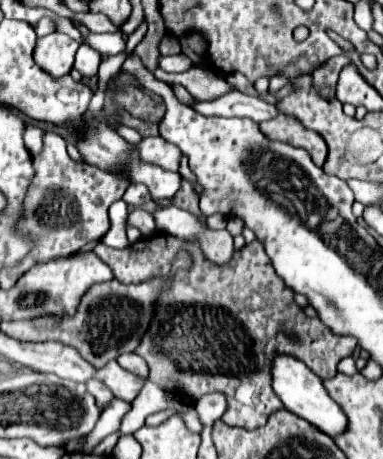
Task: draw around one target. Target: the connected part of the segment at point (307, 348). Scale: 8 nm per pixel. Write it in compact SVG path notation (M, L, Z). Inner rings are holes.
M156 234L152 238L142 238L134 242L132 246L124 250L108 248L106 244L98 242L94 248L94 254L106 262L114 276L124 282L124 284L138 284L144 282L156 274L168 274L172 268L172 260L186 250L192 258L192 266L188 270L178 270L176 272L176 286L168 290L168 294L162 294L160 306L156 306L156 318L152 320L152 326L148 334L144 334L144 342L136 348L136 354L140 354L148 366L150 366L150 380L156 382L158 386L164 388L164 378L180 378L184 382L184 392L190 400L200 398L206 392L222 392L228 400L228 410L224 414L224 422L230 426L240 426L246 430L262 428L266 426L268 418L282 410L284 404L272 390L272 362L280 354L294 356L298 360L304 360L310 370L314 370L320 378L328 380L336 376L336 366L342 358L352 356L358 340L354 336L336 336L328 326L324 326L320 320L308 318L304 310L294 302L294 292L278 278L276 270L270 264L270 258L266 256L264 244L260 240L254 240L246 244L240 252L234 252L232 260L224 266L216 266L208 262L196 242L184 242L178 238L172 238L168 234ZM280 322L288 322L304 342L288 342L278 330Z

